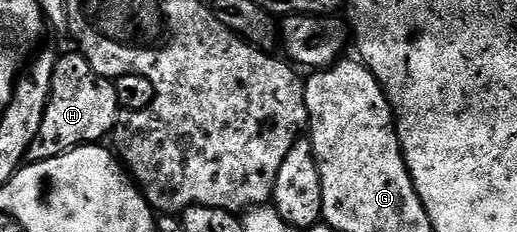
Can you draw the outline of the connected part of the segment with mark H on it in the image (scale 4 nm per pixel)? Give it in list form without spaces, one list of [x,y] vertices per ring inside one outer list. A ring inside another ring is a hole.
[[[72,52],[66,57],[61,55],[57,58],[43,127],[39,127],[39,135],[35,135],[35,141],[29,148],[30,162],[55,159],[80,145],[104,142],[104,137],[108,138],[118,124],[119,110],[113,81],[96,74],[91,63],[80,52]]]

